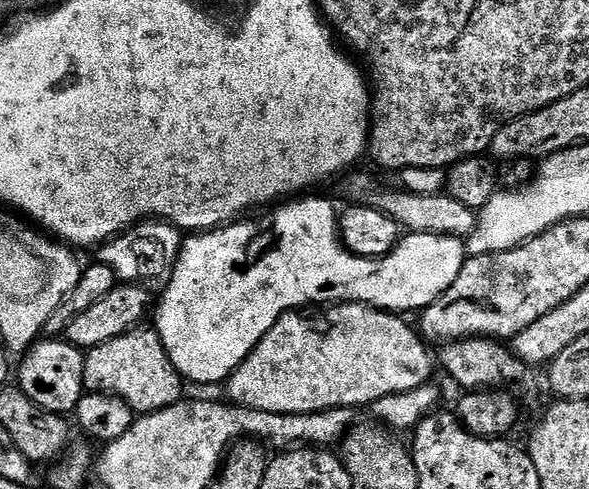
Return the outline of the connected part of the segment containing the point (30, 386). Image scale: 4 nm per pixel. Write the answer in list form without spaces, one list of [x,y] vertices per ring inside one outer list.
[[[47,337],[42,341],[36,341],[20,358],[24,359],[19,363],[17,386],[23,391],[25,397],[31,399],[44,411],[74,412],[77,401],[85,393],[83,356],[84,352],[80,348],[74,347],[72,343],[59,337]]]

